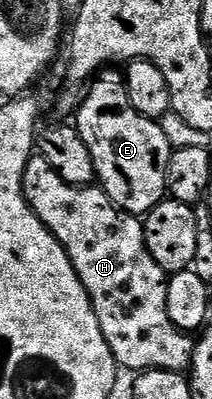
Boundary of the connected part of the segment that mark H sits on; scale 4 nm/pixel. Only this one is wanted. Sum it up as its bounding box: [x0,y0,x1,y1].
[24,155,194,371]

